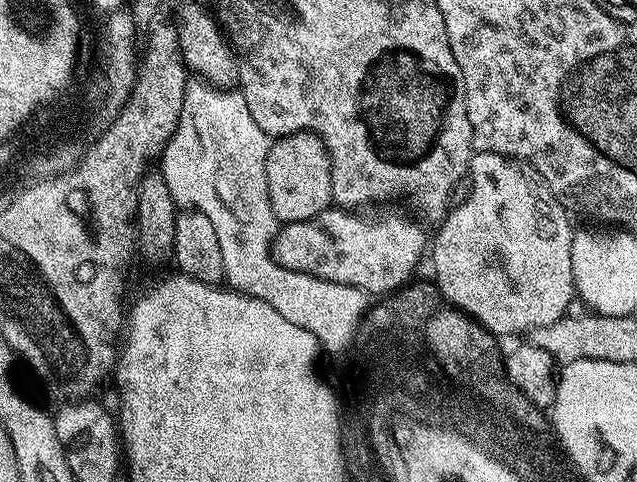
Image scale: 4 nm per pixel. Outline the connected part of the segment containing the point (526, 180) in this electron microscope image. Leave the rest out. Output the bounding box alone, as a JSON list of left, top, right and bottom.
[430,152,574,337]

